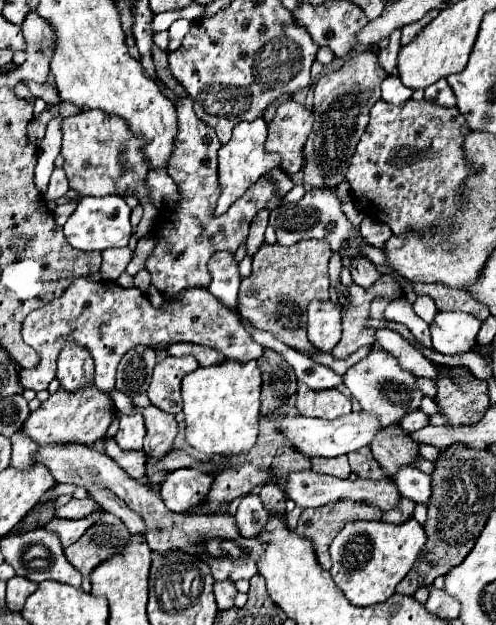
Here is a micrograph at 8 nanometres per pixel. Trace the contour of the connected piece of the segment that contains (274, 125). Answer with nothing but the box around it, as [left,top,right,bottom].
[265,99,313,177]

